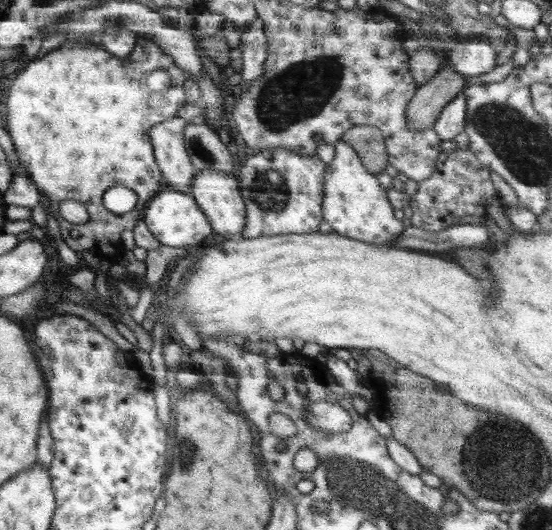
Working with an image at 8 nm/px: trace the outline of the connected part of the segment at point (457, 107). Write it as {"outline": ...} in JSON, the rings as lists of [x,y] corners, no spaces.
{"outline":[[[463,94],[457,95],[441,111],[434,123],[433,130],[443,140],[452,140],[465,130],[466,123],[466,98]]]}

